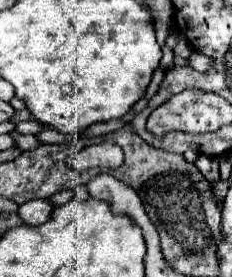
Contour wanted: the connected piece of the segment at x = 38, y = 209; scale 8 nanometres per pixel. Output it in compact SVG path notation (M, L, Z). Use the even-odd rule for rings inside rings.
M35 199L35 201L27 201L19 207L19 217L23 219L25 225L43 225L51 213L53 213L53 205L49 199Z

